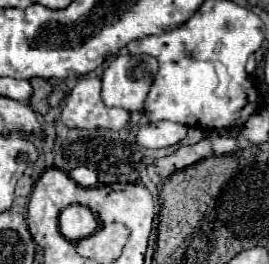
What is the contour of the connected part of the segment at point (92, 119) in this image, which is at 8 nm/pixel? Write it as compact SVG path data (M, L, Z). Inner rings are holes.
M98 77L80 79L62 109L62 123L68 127L122 129L128 121L128 109L110 109L102 103Z

